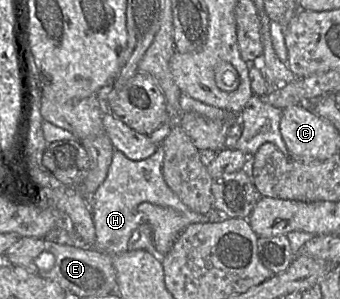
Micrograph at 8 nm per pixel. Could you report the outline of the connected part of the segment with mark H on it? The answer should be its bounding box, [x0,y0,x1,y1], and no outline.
[44,144,229,255]

